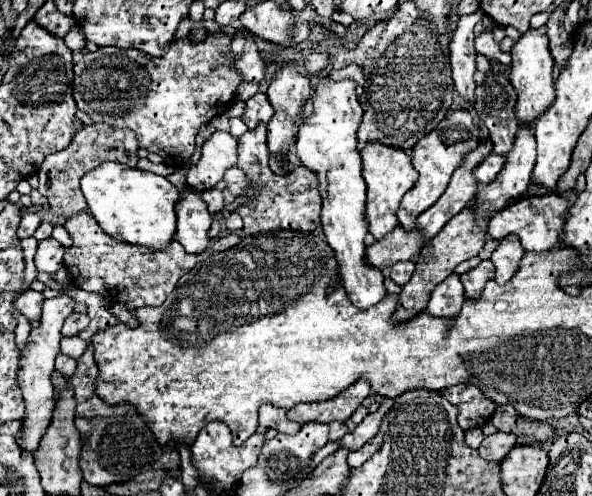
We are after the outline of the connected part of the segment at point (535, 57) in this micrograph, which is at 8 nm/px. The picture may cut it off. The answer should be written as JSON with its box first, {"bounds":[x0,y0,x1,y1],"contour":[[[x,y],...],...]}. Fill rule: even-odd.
{"bounds":[509,25,555,123],"contour":[[[543,25],[538,29],[529,29],[527,33],[523,33],[513,49],[511,49],[511,73],[509,73],[509,81],[517,91],[517,105],[515,105],[515,115],[519,119],[519,123],[533,123],[543,109],[547,109],[553,103],[555,97],[555,89],[553,89],[553,57],[551,57],[551,49],[549,49],[549,39],[547,36],[547,27]]]}

